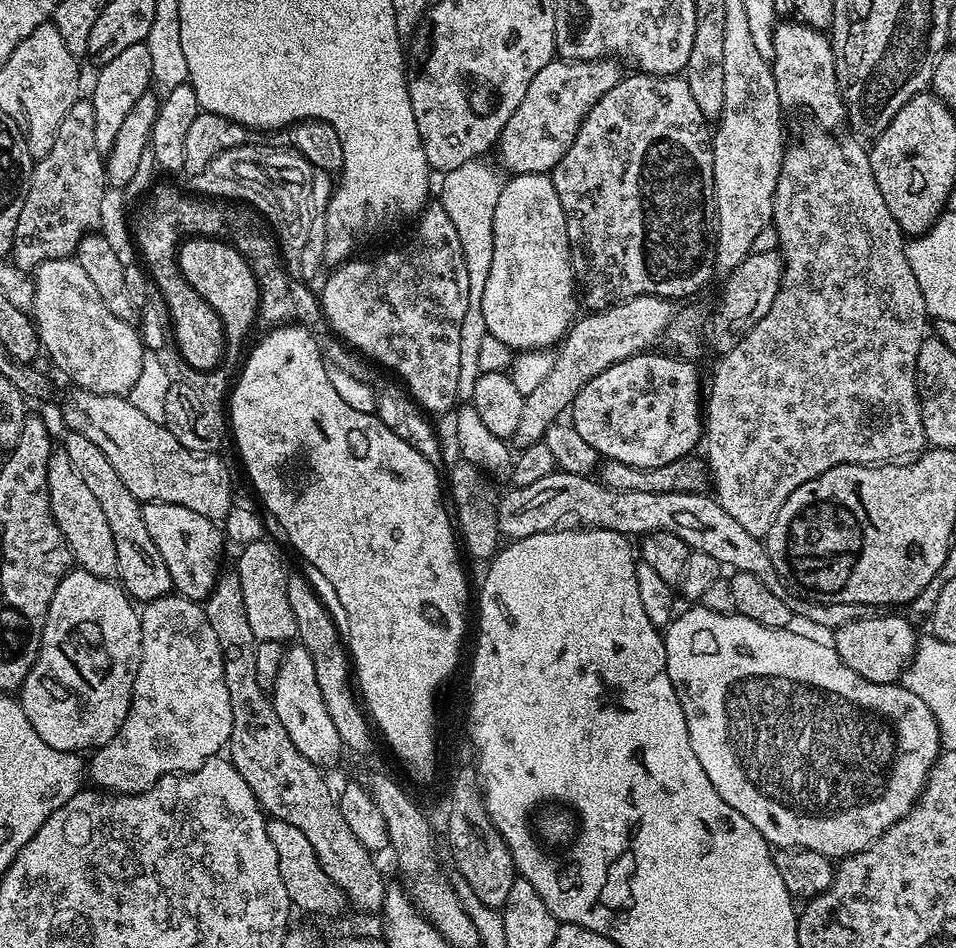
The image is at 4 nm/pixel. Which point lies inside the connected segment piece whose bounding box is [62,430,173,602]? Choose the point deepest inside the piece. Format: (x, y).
(141, 572)

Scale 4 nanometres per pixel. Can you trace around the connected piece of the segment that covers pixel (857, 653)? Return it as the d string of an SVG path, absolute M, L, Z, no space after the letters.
M874 614L870 618L858 618L858 622L846 622L846 626L835 629L834 647L838 658L854 670L854 674L862 674L875 684L895 684L904 675L912 656L916 653L918 632L915 632L913 621L907 615L880 616Z

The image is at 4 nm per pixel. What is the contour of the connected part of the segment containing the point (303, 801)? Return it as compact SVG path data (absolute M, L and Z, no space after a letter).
M224 570L216 577L216 584L212 587L212 593L209 594L208 599L203 601L202 607L206 618L210 622L210 626L214 626L214 634L218 637L220 649L222 650L222 666L224 667L224 677L226 678L226 690L230 690L230 702L232 703L232 733L226 745L227 755L230 757L232 764L238 770L238 774L242 774L242 778L246 778L246 786L250 786L250 790L254 794L254 798L260 803L260 807L264 809L265 813L271 819L281 820L282 822L290 822L290 826L298 826L298 830L302 830L302 834L306 834L306 839L310 841L310 846L314 846L314 854L318 854L318 862L322 866L322 870L326 870L326 874L330 878L330 882L334 882L334 886L338 886L342 890L345 901L349 905L352 904L360 912L376 912L379 913L384 907L384 890L386 887L386 879L380 873L380 868L375 864L373 853L368 852L358 838L354 838L354 834L350 831L350 826L346 826L346 818L342 818L340 813L340 806L337 797L332 796L332 792L328 789L328 784L324 781L324 776L317 765L309 762L303 754L298 750L298 746L294 746L294 742L290 742L290 738L286 734L286 726L282 726L282 721L278 718L278 710L274 710L272 705L272 697L269 693L262 690L262 686L258 686L258 673L256 670L256 660L254 654L256 653L257 641L254 638L254 630L250 630L250 621L246 618L246 602L242 602L242 586L238 574L234 570Z

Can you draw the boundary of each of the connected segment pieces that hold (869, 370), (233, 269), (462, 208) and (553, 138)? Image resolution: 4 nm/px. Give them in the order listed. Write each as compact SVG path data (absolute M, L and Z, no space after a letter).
M815 131L806 133L797 144L789 143L785 147L782 170L778 174L778 186L774 190L774 210L772 211L771 227L774 229L774 232L776 228L776 240L780 243L778 245L778 251L784 257L784 273L782 274L780 289L774 298L774 306L770 306L770 310L744 335L742 342L738 342L738 346L734 346L734 350L725 352L719 357L720 365L716 368L716 377L712 380L712 389L709 392L707 389L706 392L706 444L708 440L706 465L707 471L710 473L711 487L716 487L714 489L716 501L720 503L722 510L726 510L726 514L730 514L730 518L735 518L749 534L754 534L761 538L767 537L770 526L774 522L778 510L782 510L786 498L790 498L790 494L794 494L794 490L798 490L798 486L802 486L806 482L818 478L826 470L830 470L839 464L887 464L889 462L904 462L909 458L919 456L926 448L924 431L922 430L920 399L918 398L918 390L916 389L916 359L918 358L918 346L922 346L925 335L929 331L930 317L926 310L926 302L922 298L922 290L918 286L918 278L914 278L914 270L910 270L910 262L906 258L906 237L902 229L898 226L898 222L894 222L894 214L890 214L890 210L886 207L886 198L882 198L882 190L878 190L878 182L874 182L874 170L870 170L868 148L865 145L860 145L863 143L856 138L851 138L852 140L839 140L836 134L833 134L831 131Z
M194 236L181 243L178 259L186 282L190 282L190 286L194 286L194 290L198 290L198 294L206 298L206 302L210 302L214 314L218 314L224 327L227 351L238 351L261 311L258 282L246 258L225 240L214 240L210 236Z
M484 158L471 160L454 170L443 173L441 180L444 181L440 184L440 196L438 196L438 203L446 210L450 222L454 222L458 242L462 242L466 275L470 277L470 298L466 306L466 318L462 321L459 343L458 397L460 398L470 398L474 394L474 386L481 373L478 364L479 344L489 336L486 330L486 318L482 318L482 290L486 290L486 281L490 278L490 266L494 262L494 206L498 206L498 194L502 194L506 183L505 177L500 177L501 169L495 163L487 164L486 161L487 159Z
M553 58L549 64L542 66L542 70L538 70L538 74L534 74L534 82L530 82L530 86L526 90L526 98L522 98L522 102L518 102L518 110L514 110L514 114L510 114L510 122L506 122L506 126L502 130L498 141L501 160L499 163L505 169L508 167L509 173L512 174L551 173L552 168L558 166L558 162L562 162L566 150L570 150L586 114L592 109L594 102L598 102L598 98L602 98L602 94L606 94L606 90L614 90L614 86L618 86L618 82L622 79L622 71L620 72L619 67L621 68L621 65L612 58L603 60Z

